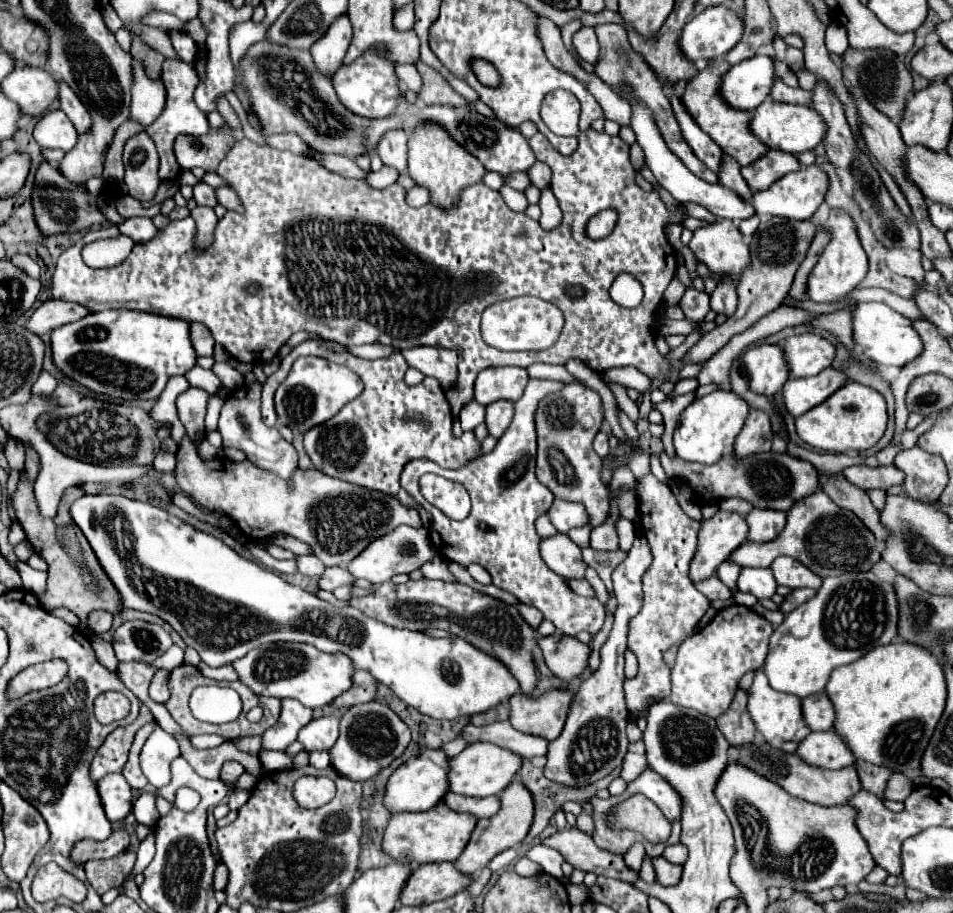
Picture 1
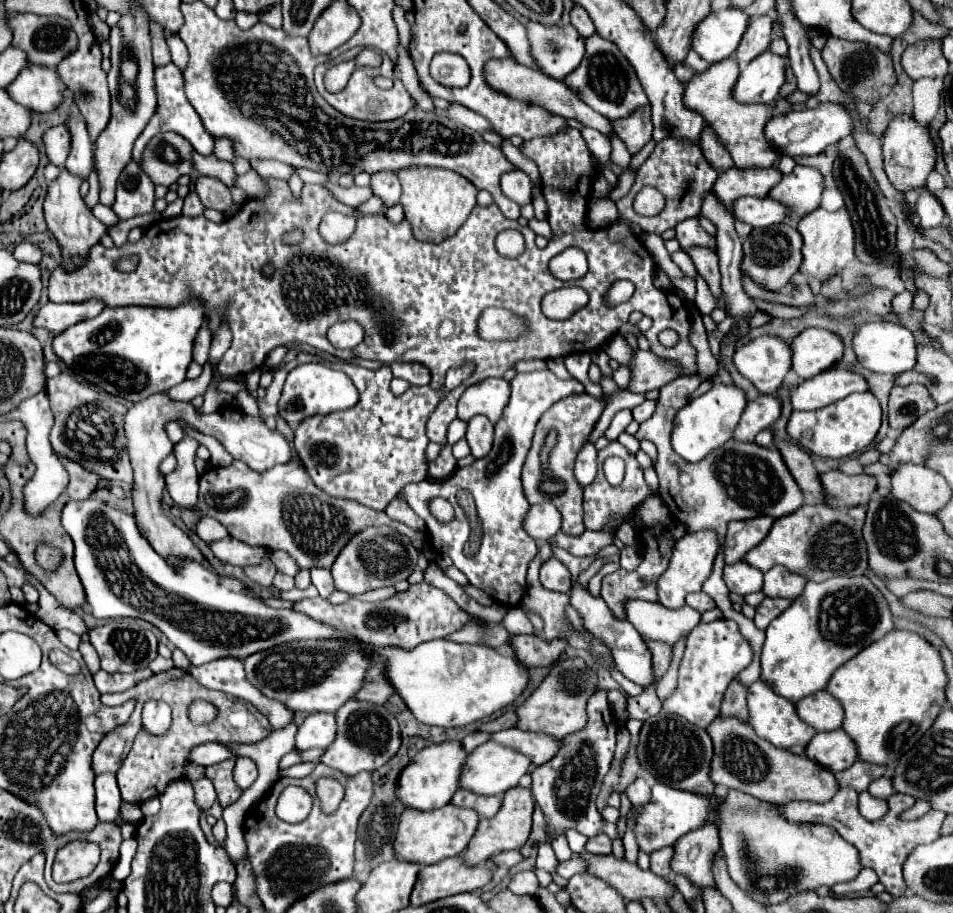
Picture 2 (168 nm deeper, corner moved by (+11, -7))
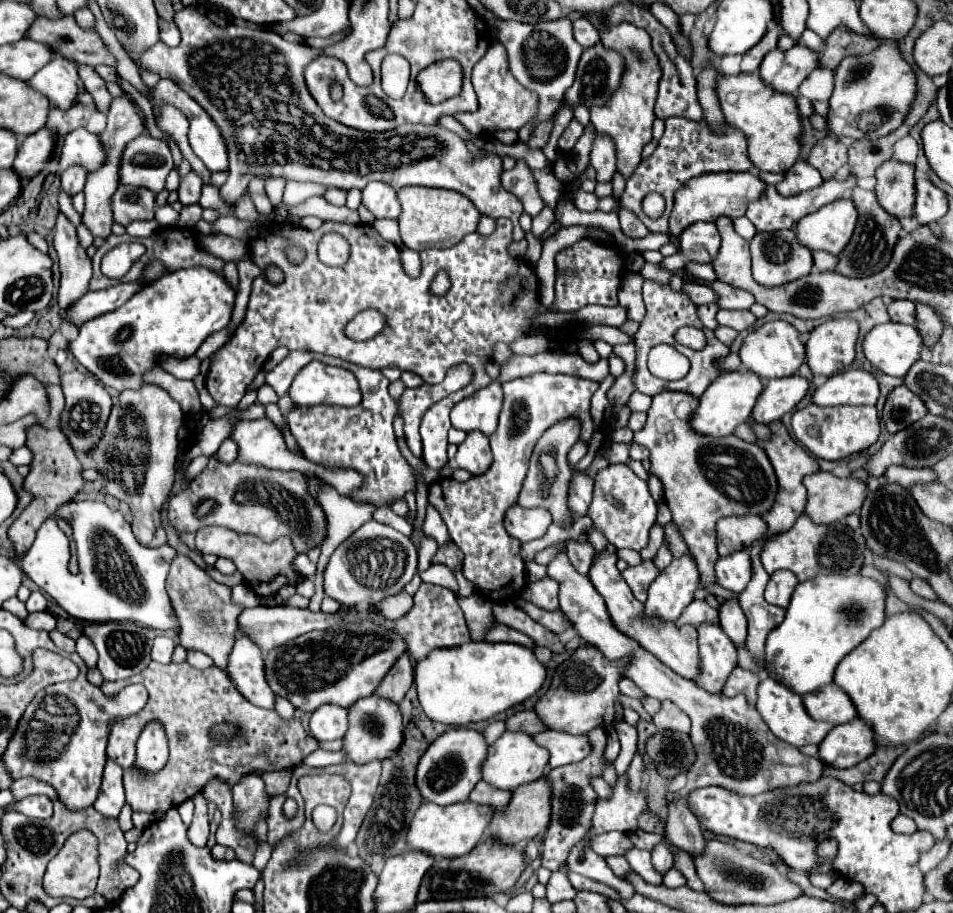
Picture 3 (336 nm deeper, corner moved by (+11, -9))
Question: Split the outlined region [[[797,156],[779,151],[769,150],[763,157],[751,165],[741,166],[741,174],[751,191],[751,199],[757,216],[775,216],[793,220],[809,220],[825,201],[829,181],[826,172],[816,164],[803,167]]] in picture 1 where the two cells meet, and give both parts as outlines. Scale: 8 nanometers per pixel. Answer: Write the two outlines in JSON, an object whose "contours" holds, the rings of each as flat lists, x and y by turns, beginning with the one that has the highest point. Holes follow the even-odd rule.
{"contours":[[[769,150,751,165,741,166,741,174,751,191,762,191,788,173,799,171,801,165,798,161,797,156,793,154]],[[816,164,801,166,799,171,793,171,773,183,768,189,753,192,751,199,757,216,775,216,793,220,809,220,817,211,820,204,825,201,826,192,829,190,829,181,826,172]]]}

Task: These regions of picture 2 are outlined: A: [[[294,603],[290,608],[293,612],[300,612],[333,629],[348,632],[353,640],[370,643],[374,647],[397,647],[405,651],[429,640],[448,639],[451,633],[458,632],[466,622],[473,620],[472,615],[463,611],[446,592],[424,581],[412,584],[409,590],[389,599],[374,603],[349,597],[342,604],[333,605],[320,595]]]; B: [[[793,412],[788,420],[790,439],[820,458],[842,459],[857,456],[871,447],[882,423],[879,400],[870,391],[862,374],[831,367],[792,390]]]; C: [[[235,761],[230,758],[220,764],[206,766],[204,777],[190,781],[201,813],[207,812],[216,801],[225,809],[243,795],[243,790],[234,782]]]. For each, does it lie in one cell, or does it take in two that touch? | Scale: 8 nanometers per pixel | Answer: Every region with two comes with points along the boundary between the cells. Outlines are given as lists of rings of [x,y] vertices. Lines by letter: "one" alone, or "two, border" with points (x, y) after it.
A: one
B: two, border (869, 391), (849, 393), (837, 401), (817, 409), (793, 409)
C: two, border (204, 777), (213, 784), (216, 800)

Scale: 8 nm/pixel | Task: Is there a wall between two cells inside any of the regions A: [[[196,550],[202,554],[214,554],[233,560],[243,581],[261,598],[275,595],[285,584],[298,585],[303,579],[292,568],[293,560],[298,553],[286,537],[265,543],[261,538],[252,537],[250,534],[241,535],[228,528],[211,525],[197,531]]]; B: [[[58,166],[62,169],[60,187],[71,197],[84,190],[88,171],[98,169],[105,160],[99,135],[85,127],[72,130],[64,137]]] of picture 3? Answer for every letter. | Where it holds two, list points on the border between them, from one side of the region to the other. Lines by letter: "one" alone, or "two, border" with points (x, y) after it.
A: one
B: two, border (88, 170), (80, 164), (73, 164), (62, 171)

